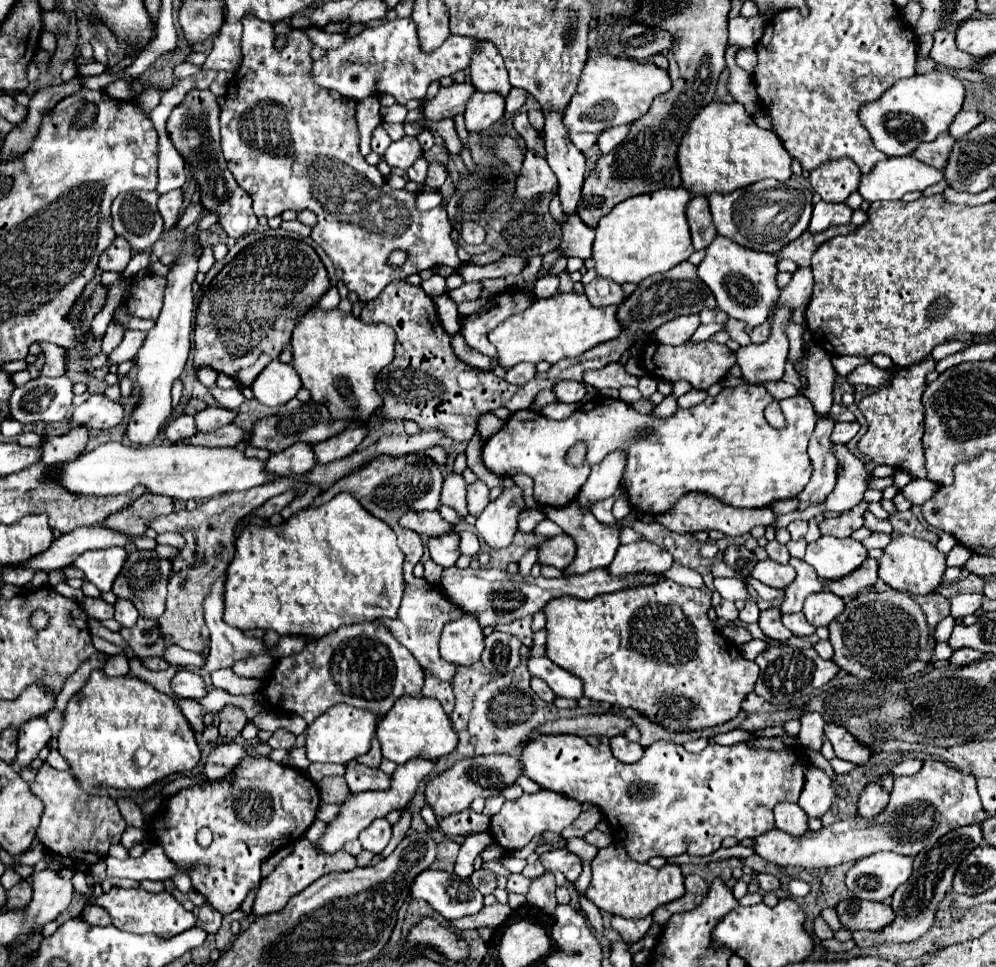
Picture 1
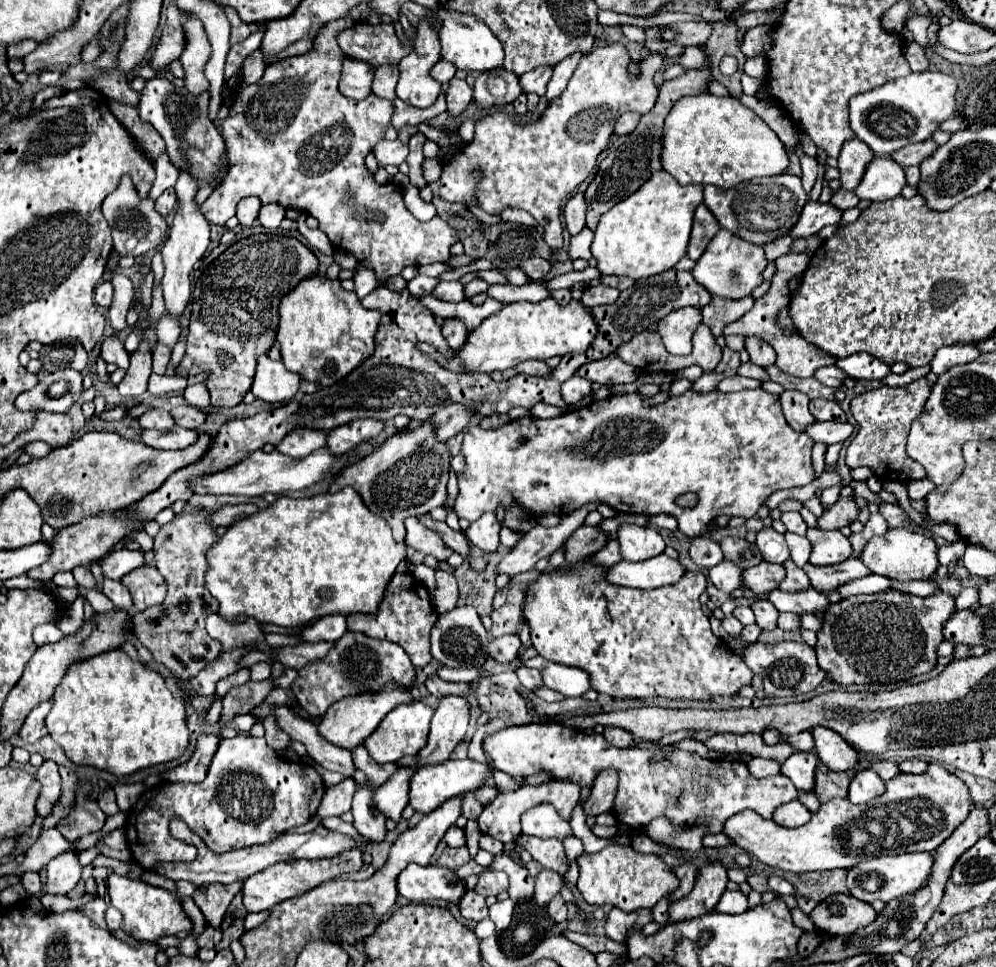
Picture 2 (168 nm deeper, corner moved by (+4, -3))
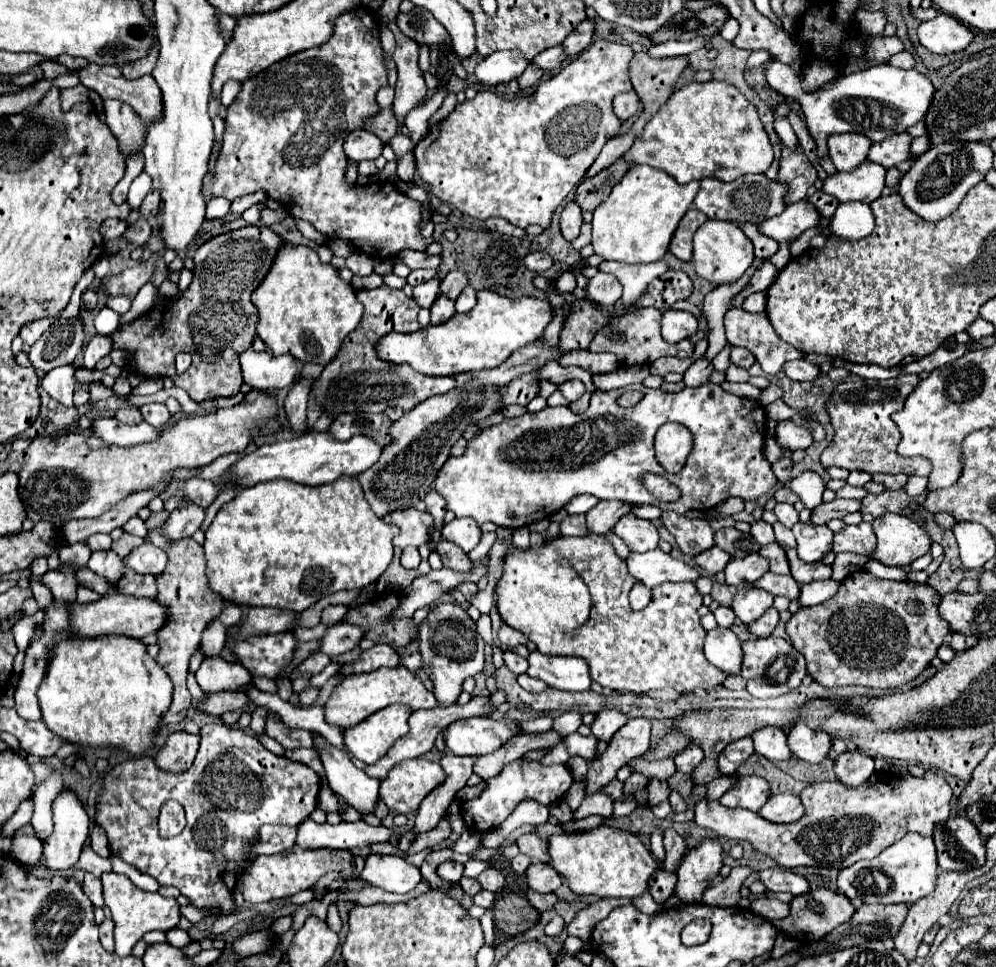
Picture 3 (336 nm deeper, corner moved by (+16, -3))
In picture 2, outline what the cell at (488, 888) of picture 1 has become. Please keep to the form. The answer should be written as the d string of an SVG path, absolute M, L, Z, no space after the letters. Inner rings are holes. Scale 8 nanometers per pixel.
M484 871L484 873L480 873L480 881L478 881L474 891L488 897L488 895L498 895L506 889L508 889L508 875L506 873L502 873L502 871Z

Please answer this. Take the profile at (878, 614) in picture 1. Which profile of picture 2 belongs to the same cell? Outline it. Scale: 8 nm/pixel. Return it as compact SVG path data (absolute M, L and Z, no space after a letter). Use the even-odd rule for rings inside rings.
M886 589L882 593L848 597L832 603L822 619L822 629L816 633L816 657L822 671L826 671L838 685L852 683L886 683L896 685L914 675L924 675L936 667L936 647L944 641L944 623L954 611L954 597L936 591L928 597L916 597L910 593L900 593L896 589Z

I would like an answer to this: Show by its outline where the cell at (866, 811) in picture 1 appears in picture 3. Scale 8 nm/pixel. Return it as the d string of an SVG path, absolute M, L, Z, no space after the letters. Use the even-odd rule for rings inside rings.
M846 751L834 761L834 773L840 783L848 787L860 787L874 773L874 761L860 751Z

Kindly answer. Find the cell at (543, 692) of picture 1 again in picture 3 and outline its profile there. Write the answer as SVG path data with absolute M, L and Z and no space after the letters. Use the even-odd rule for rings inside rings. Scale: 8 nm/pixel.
M504 651L504 665L506 665L516 677L522 675L522 673L526 673L526 669L528 669L528 661L522 659L522 657L518 657L518 655L514 655L512 651Z

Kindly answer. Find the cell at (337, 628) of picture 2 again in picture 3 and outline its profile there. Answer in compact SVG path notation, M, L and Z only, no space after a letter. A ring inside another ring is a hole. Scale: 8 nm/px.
M330 605L330 607L326 607L326 609L322 611L322 623L324 623L326 627L334 627L336 623L342 621L342 617L346 615L346 611L348 611L346 605Z

